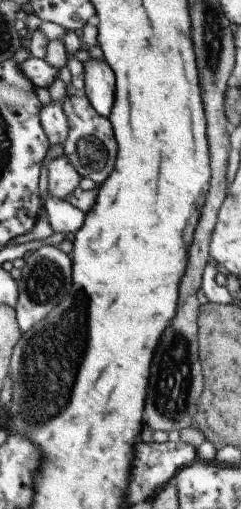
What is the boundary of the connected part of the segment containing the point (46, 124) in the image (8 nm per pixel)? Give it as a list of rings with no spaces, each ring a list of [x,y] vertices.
[[[50,99],[49,103],[42,105],[40,111],[40,123],[47,132],[48,141],[54,144],[62,144],[63,146],[68,143],[72,125],[68,121],[68,115],[64,111],[64,101],[54,101]]]

